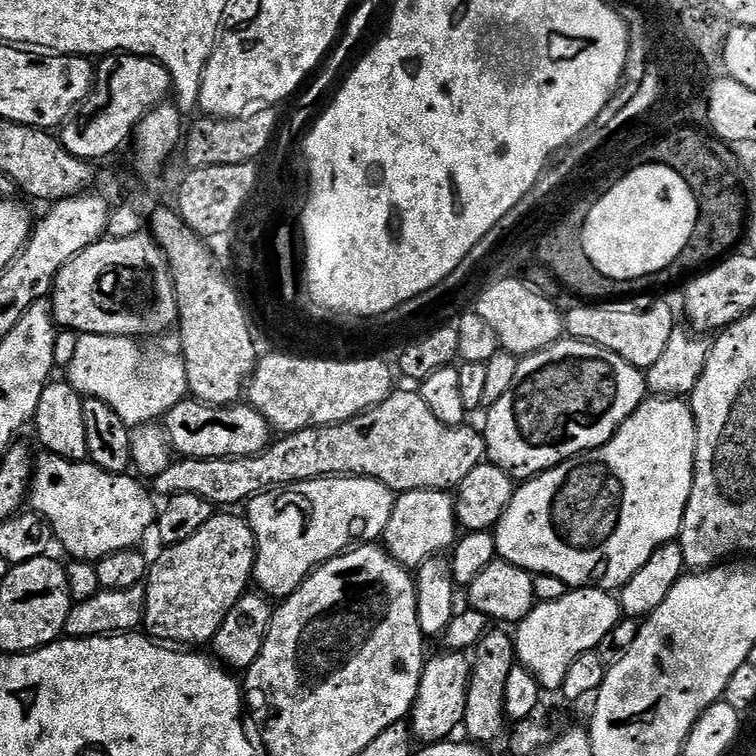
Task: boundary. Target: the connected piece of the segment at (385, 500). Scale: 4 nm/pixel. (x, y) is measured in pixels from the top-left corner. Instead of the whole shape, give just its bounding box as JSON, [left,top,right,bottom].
[246,476,396,598]

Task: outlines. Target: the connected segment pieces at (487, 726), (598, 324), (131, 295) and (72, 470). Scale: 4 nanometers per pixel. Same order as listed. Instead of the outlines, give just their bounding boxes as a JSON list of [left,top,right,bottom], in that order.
[[462,630,517,746],[566,300,678,370],[50,234,180,336],[30,454,158,562]]

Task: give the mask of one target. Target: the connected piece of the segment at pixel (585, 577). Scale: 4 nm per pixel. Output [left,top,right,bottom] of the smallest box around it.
[494,398,696,590]

